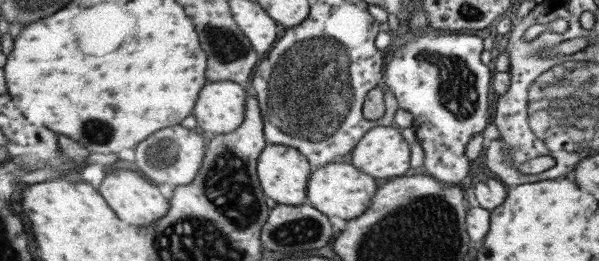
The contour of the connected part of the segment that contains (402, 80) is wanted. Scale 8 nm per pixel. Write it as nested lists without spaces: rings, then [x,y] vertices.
[[[433,28],[424,34],[411,34],[402,49],[396,50],[385,65],[385,86],[372,88],[364,102],[364,118],[375,121],[387,110],[384,90],[394,92],[400,108],[414,114],[413,127],[425,151],[427,174],[444,183],[464,180],[470,170],[465,154],[474,134],[488,124],[488,88],[492,74],[478,56],[482,42],[476,36],[446,36]]]

